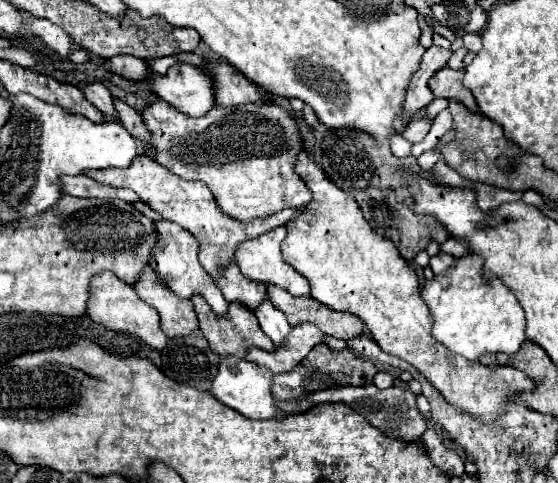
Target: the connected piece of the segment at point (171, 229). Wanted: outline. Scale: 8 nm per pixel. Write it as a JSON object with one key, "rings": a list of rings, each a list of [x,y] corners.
{"rings":[[[168,220],[156,222],[156,232],[160,232],[160,240],[152,252],[150,266],[158,272],[160,280],[164,280],[164,284],[180,298],[188,300],[188,298],[200,294],[210,304],[210,308],[216,312],[216,316],[226,316],[228,314],[228,302],[224,300],[222,292],[214,284],[212,276],[208,276],[208,272],[204,272],[204,268],[198,260],[200,242],[190,232],[186,232],[184,228],[180,228],[174,222],[168,222]]]}

